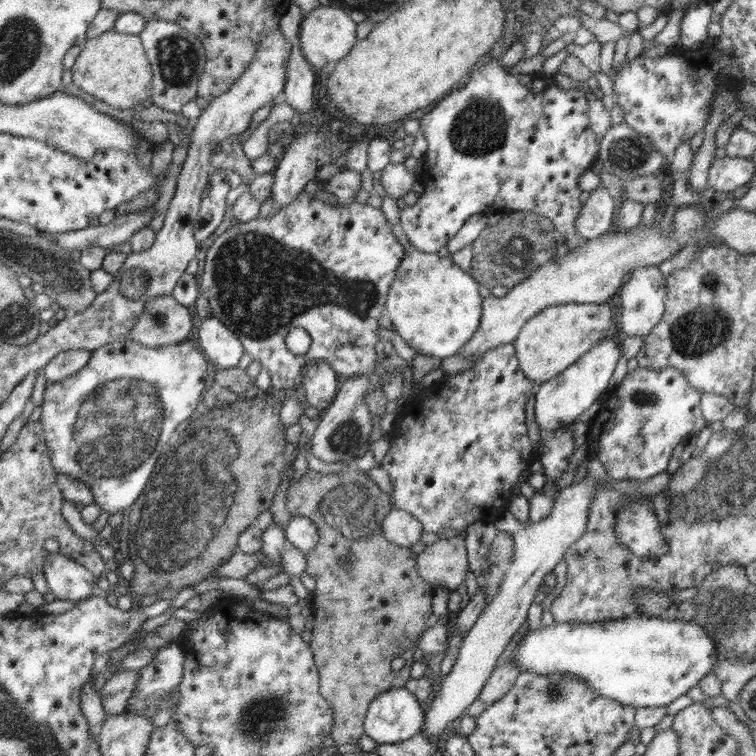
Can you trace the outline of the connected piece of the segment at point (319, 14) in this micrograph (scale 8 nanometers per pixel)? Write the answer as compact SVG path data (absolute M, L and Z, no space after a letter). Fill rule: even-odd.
M323 5L303 18L299 30L301 50L314 72L320 73L324 67L334 65L350 53L351 48L358 42L356 28L357 24L348 17L348 14L338 8Z

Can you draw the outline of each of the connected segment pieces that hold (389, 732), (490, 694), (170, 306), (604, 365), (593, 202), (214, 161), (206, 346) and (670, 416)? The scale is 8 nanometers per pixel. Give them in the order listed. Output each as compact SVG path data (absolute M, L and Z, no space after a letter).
M391 688L371 700L363 722L363 730L378 745L408 740L422 729L426 713L424 709L425 706L422 706L408 689Z
M514 661L504 662L502 666L496 667L482 687L479 700L484 702L485 706L500 700L512 688L518 673L519 668Z
M172 295L147 300L142 314L128 331L126 339L147 347L168 346L189 340L193 309L175 302Z
M609 334L558 376L540 384L535 395L535 421L543 433L571 424L592 403L598 402L598 398L608 388L620 358L619 346L616 338Z
M601 184L590 192L590 197L583 203L580 214L575 220L575 227L582 238L588 240L601 237L615 228L617 202Z
M232 135L230 140L232 142L232 153L225 155L225 152L220 150L219 152L210 153L210 162L213 167L225 170L227 172L236 172L239 174L246 184L249 184L256 178L256 173L251 165L251 160L244 154L242 149L242 142L240 142L240 135Z
M207 317L200 324L198 342L207 360L218 369L238 367L245 350L239 338L219 318Z
M639 366L615 387L614 393L604 400L599 414L590 422L588 459L600 460L608 476L617 481L644 481L666 472L672 451L682 438L700 432L705 424L709 425L703 417L700 401L701 393L690 386L680 370L666 366L656 370Z

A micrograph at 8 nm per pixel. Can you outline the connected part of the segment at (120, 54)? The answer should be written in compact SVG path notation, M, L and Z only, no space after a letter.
M111 29L97 38L86 40L70 70L72 81L80 90L120 110L132 110L136 104L153 95L149 61L136 35L122 34Z

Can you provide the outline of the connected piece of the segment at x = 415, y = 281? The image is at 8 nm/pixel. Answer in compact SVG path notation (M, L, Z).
M389 195L384 196L381 211L386 220L391 223L391 231L404 247L405 255L396 269L396 277L390 285L388 299L385 304L387 316L390 317L394 330L418 352L435 358L448 358L458 354L459 350L467 343L467 340L479 329L482 316L483 298L478 293L480 284L475 282L471 274L461 270L449 255L439 256L438 253L426 253L416 250L406 238L406 234L400 226L400 212L396 203L397 199Z

